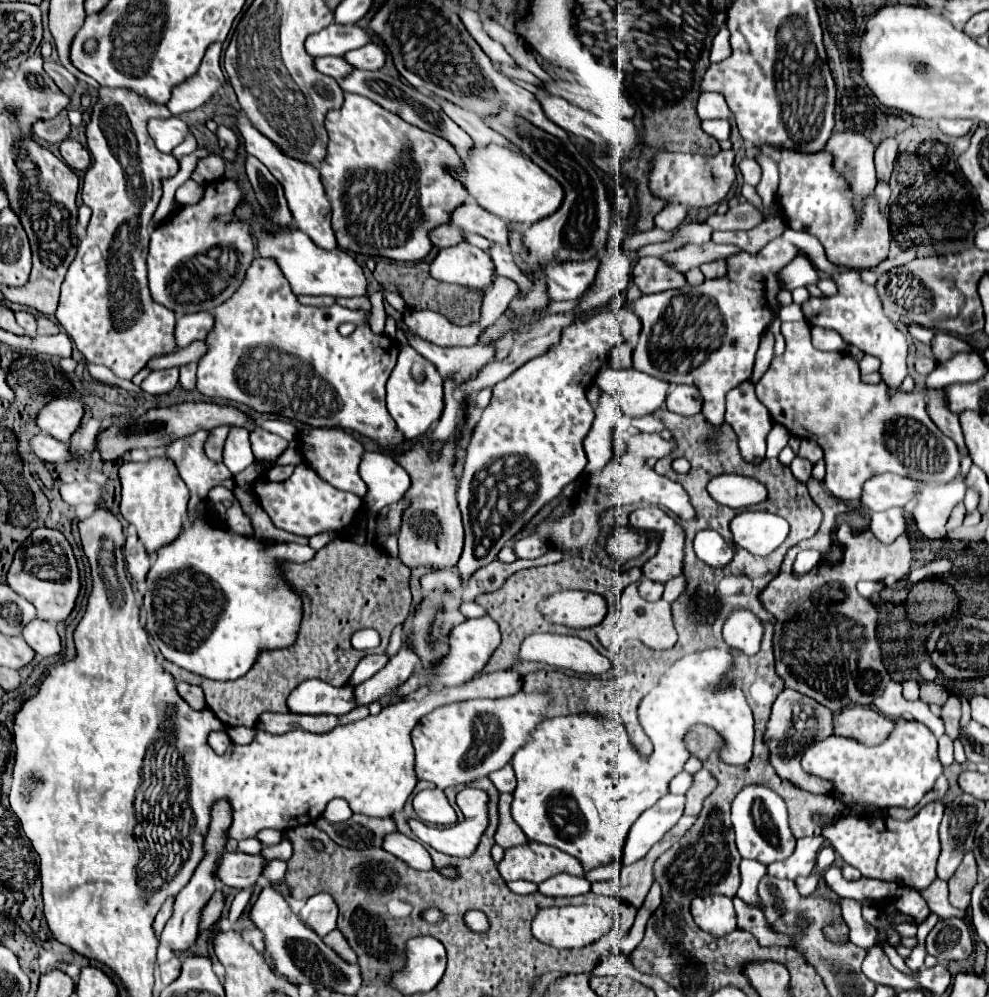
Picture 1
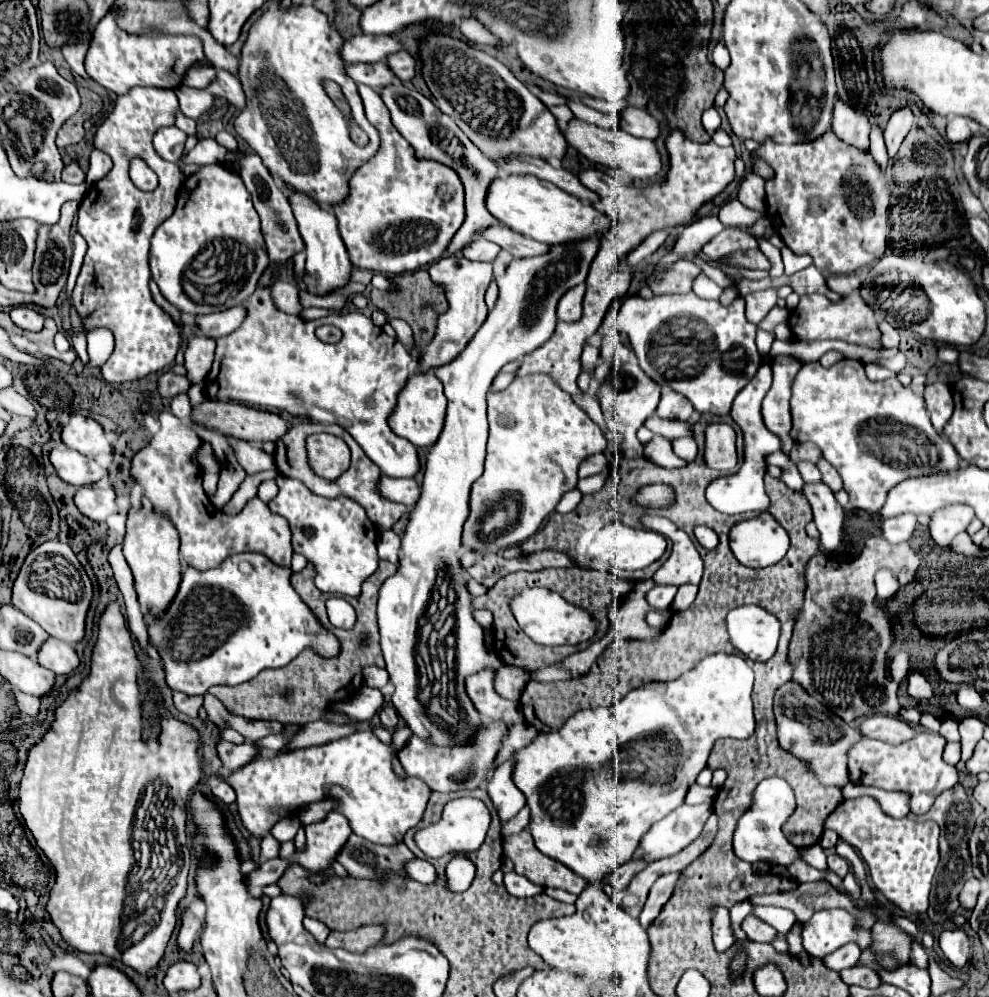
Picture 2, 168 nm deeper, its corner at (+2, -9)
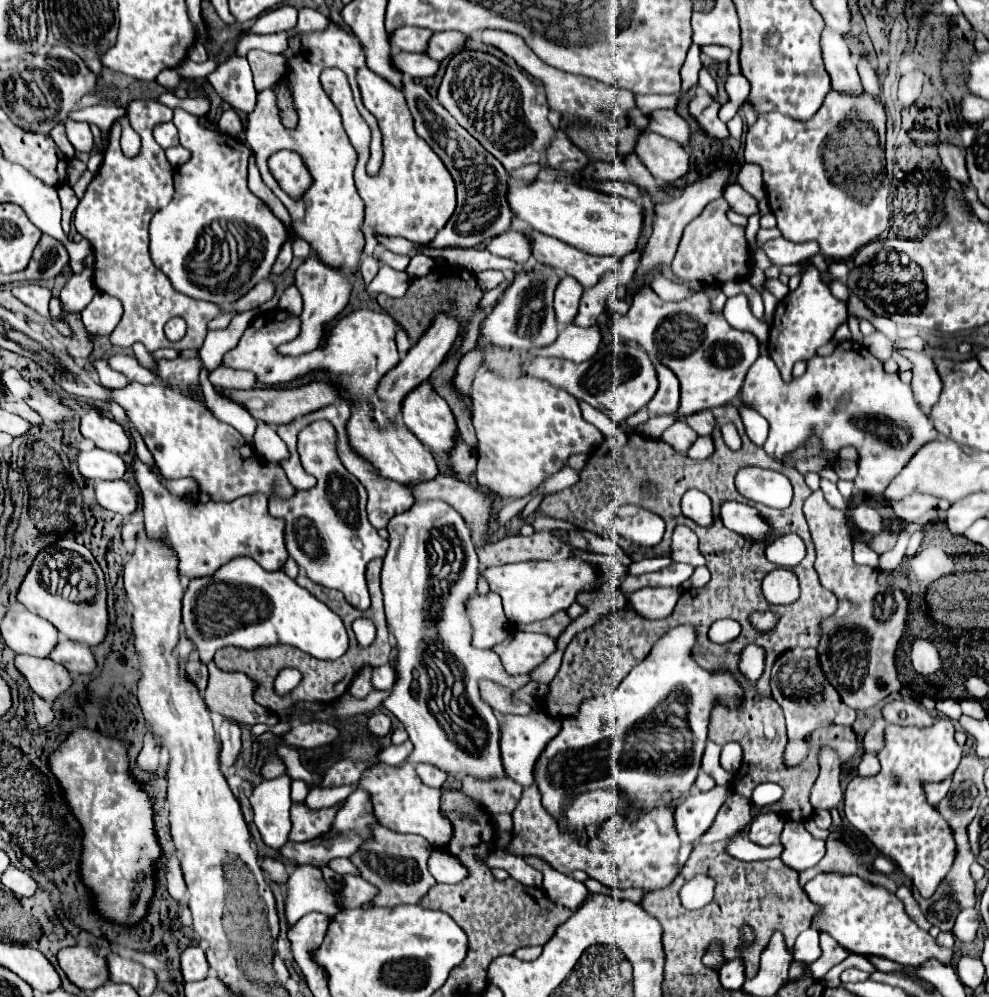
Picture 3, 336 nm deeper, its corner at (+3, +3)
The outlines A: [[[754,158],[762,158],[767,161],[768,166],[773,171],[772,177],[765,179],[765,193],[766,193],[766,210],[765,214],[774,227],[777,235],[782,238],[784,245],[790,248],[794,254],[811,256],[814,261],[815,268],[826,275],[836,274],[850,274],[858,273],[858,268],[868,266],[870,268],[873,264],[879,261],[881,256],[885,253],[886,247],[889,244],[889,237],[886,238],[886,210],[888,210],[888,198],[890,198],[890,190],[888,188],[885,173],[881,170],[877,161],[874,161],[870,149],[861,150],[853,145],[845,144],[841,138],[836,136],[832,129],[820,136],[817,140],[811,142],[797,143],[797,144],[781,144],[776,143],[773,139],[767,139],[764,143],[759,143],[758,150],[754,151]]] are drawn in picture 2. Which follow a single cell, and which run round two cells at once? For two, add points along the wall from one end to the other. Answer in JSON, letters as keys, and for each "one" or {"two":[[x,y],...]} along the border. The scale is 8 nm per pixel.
{"A":"one"}

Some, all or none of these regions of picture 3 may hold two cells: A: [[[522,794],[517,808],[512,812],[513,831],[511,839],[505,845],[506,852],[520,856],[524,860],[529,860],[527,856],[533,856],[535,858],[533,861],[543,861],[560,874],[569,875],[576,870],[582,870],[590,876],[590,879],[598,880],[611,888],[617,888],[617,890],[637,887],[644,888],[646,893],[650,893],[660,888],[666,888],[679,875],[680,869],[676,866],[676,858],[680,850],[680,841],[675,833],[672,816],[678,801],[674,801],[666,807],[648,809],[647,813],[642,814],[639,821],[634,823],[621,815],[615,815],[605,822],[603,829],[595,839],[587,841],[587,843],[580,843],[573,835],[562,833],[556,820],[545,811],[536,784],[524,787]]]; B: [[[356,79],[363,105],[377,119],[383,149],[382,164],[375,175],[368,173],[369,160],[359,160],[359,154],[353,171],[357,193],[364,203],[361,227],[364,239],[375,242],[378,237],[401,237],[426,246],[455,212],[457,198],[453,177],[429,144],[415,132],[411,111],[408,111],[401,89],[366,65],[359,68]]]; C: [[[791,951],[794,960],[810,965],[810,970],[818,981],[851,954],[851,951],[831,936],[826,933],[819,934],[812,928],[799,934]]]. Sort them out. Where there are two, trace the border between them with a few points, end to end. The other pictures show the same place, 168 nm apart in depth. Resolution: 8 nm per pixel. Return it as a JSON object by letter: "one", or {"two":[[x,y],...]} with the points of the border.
{"A":"one","B":"one","C":{"two":[[819,934],[820,956],[809,964]]}}

